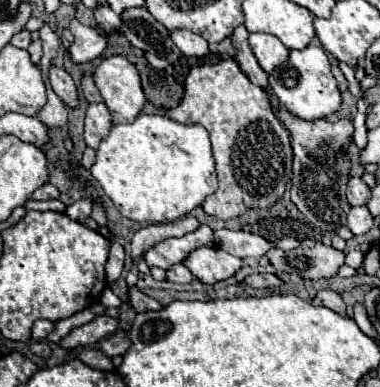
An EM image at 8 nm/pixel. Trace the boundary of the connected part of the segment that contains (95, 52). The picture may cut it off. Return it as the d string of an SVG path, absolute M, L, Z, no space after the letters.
M75 18L69 22L69 30L73 32L75 40L69 46L69 60L73 64L85 64L89 60L95 60L97 56L101 56L101 52L107 46L107 38L105 32L101 28L87 28L83 24L79 24Z

